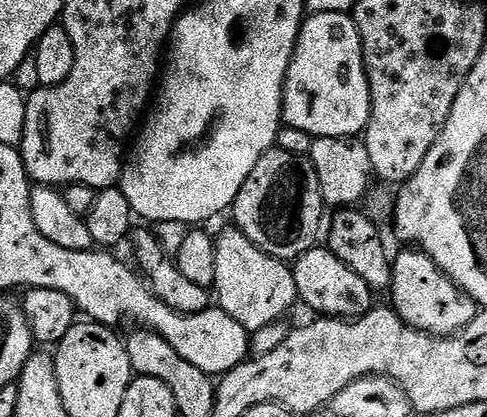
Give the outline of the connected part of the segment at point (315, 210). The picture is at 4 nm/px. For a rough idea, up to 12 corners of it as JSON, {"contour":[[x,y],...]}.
{"contour":[[310,158],[253,165],[234,226],[266,255],[316,246],[325,204]]}

